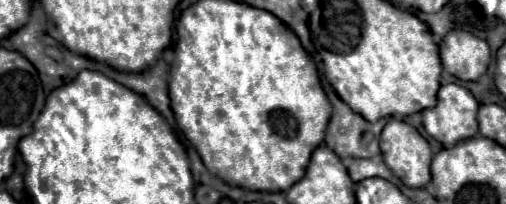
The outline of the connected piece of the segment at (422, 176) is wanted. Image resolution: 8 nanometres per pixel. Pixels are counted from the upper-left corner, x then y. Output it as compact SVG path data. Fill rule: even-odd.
M390 120L380 136L380 150L386 166L404 186L424 188L430 176L432 150L420 132L400 120Z

